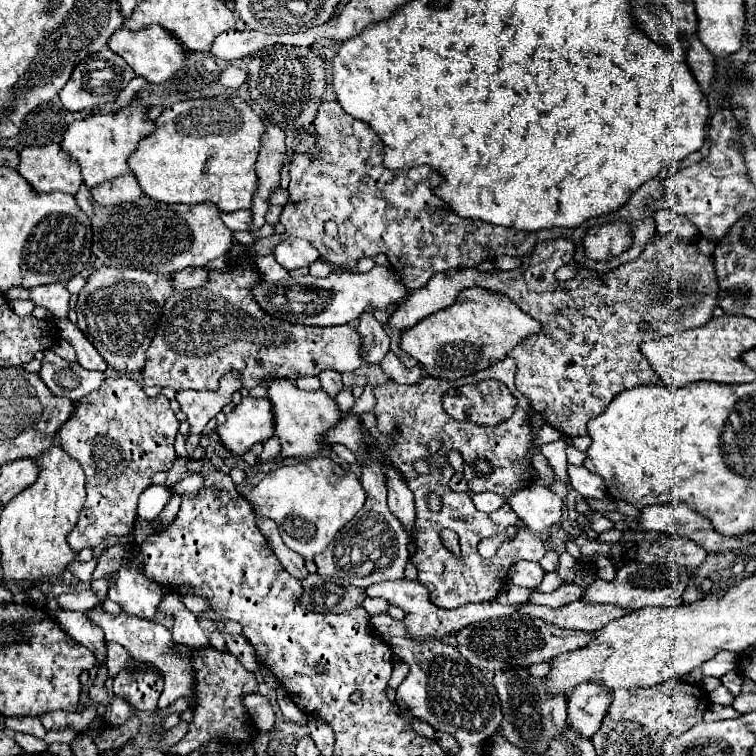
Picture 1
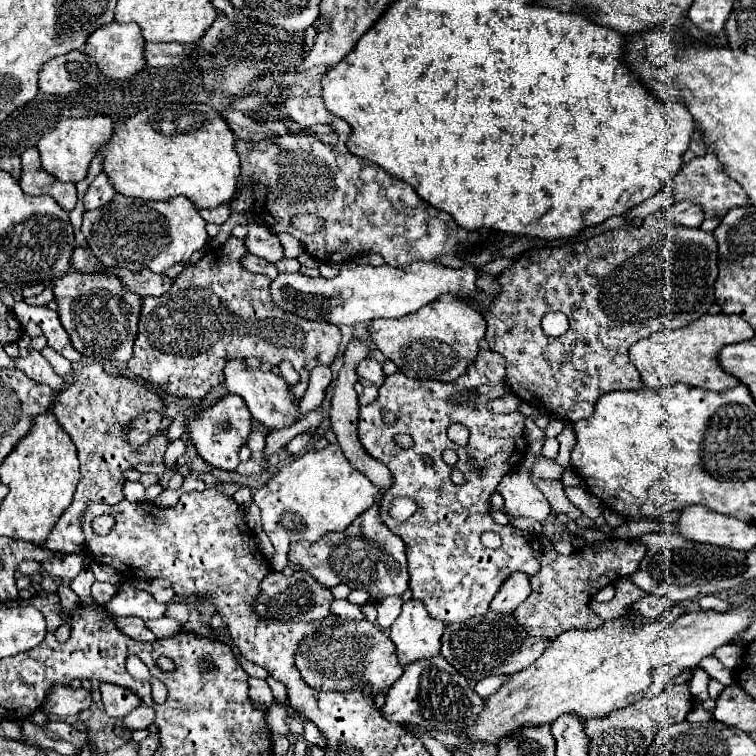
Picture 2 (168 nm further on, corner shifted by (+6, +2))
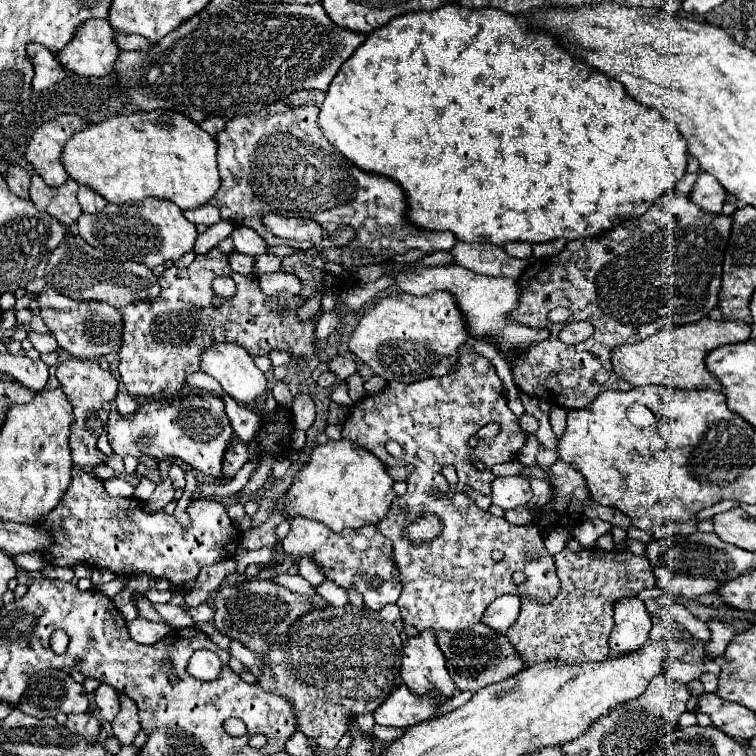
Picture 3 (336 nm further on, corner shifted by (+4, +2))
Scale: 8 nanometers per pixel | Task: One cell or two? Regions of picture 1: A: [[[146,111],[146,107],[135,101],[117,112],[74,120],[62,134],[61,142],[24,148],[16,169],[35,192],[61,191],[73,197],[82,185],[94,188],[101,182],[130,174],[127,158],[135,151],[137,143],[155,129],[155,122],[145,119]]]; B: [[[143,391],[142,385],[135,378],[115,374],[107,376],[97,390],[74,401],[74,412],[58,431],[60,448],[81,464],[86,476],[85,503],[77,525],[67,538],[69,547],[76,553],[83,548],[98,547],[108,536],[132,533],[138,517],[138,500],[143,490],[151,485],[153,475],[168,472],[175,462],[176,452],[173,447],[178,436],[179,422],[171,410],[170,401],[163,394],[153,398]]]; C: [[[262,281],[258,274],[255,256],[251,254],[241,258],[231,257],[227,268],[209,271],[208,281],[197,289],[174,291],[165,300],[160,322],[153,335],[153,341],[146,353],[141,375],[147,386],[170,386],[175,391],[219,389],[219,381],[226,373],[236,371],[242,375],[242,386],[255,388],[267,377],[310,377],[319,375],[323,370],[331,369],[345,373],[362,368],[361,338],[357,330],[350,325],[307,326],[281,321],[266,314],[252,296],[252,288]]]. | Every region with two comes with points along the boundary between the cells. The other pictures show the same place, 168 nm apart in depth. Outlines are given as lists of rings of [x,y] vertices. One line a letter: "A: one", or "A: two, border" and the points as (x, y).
A: two, border (58, 142), (60, 147), (77, 164), (82, 184)
B: one
C: one

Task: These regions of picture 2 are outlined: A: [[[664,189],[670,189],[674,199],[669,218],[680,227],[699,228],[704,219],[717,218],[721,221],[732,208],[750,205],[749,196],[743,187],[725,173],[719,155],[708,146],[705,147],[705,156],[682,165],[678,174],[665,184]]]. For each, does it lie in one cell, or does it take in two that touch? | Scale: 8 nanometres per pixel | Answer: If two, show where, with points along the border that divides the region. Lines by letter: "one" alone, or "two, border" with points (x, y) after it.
A: two, border (674, 203), (682, 200), (696, 203), (701, 208), (704, 218)

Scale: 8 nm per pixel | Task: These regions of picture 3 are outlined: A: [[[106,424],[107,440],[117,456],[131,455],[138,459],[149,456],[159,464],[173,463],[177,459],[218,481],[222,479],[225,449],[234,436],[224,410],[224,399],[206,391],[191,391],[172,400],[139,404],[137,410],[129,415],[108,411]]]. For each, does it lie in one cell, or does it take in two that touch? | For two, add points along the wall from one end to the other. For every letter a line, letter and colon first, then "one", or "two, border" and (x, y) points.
A: one

